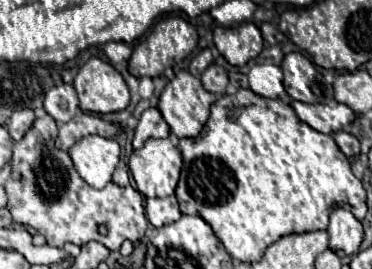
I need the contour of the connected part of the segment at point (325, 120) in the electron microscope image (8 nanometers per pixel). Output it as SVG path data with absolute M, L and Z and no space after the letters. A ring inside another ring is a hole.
M290 100L290 104L302 122L322 134L334 134L336 130L348 128L356 118L344 104L304 104L298 100Z

